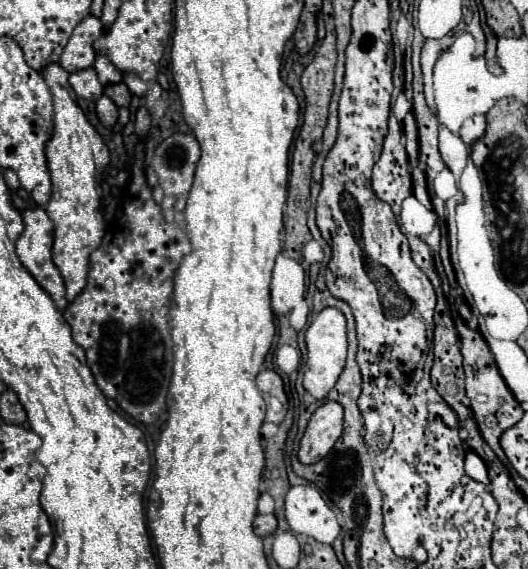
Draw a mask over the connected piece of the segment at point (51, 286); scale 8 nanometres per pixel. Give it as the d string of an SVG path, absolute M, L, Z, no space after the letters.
M34 208L34 210L26 210L22 214L24 218L24 232L18 238L16 244L16 254L20 258L20 262L28 268L28 272L34 276L34 280L52 296L54 304L58 306L58 310L64 310L68 306L66 300L66 288L64 288L64 280L60 270L56 268L56 264L52 262L52 242L54 242L54 224L52 220L46 216L46 212L42 208Z

